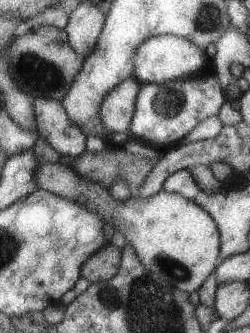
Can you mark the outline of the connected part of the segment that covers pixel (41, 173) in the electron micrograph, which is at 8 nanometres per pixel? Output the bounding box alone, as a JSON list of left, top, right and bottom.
[33,161,221,295]

